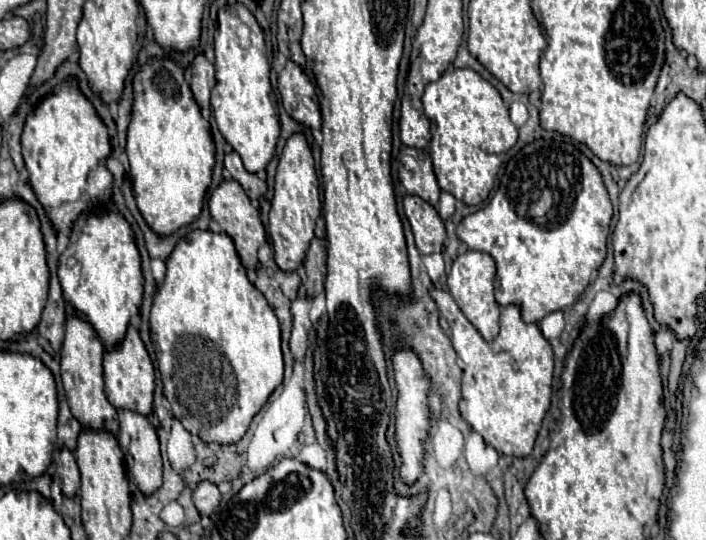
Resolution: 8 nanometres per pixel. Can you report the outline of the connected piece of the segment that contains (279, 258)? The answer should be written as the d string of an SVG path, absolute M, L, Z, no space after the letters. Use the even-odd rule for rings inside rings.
M293 134L279 158L277 174L275 174L275 196L269 212L269 234L273 240L275 262L281 270L297 270L307 256L309 242L313 238L315 222L321 214L321 198L319 198L319 180L315 174L315 164L311 150L303 138L303 134Z

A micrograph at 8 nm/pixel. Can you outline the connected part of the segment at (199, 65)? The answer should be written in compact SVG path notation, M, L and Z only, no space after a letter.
M197 52L191 64L191 90L199 106L209 106L209 92L215 86L215 66L205 54Z

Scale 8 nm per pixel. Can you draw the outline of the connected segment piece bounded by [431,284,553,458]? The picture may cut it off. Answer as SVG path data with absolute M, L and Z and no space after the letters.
M433 284L431 298L435 298L441 316L449 322L457 356L465 362L463 396L459 402L461 418L499 454L527 458L551 404L553 350L549 342L543 338L537 324L527 324L521 320L519 306L503 308L499 336L489 344L463 316L447 290Z

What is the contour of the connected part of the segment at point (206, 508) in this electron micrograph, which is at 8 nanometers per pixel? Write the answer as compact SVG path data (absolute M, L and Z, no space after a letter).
M207 480L199 482L195 492L193 492L193 502L195 502L199 514L207 514L209 516L221 502L221 492L219 492L217 484L207 482Z

